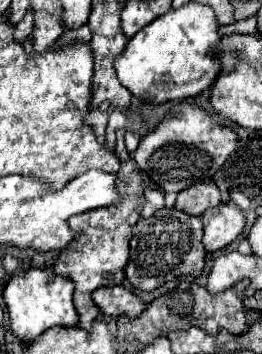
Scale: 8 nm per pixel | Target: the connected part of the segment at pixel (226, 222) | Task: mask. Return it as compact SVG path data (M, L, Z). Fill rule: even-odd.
M221 203L203 215L205 235L203 245L207 251L221 251L233 243L245 227L245 215L239 207L231 203Z

